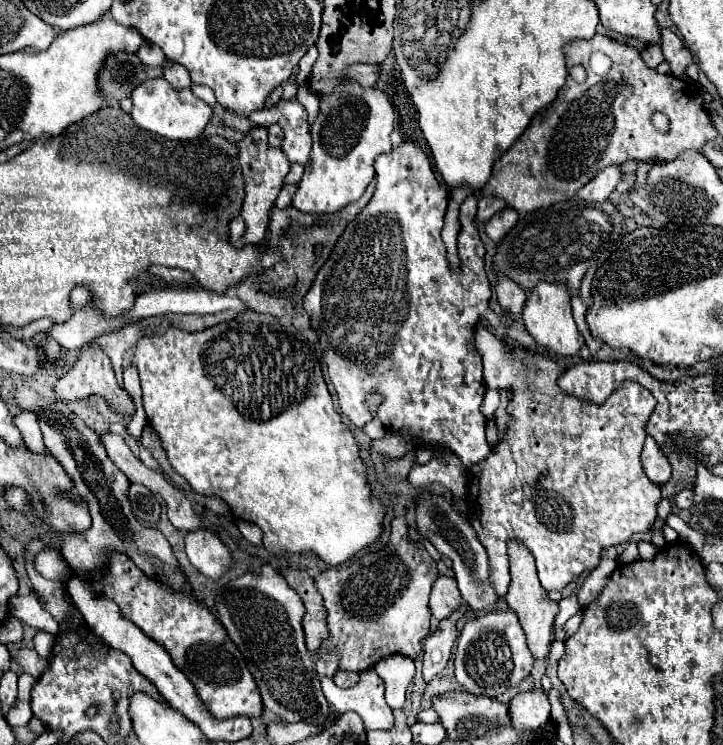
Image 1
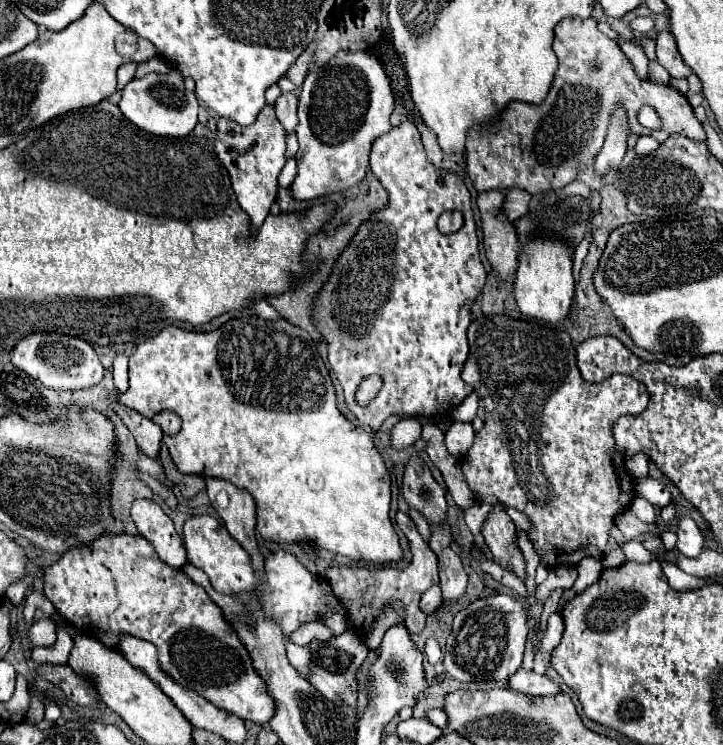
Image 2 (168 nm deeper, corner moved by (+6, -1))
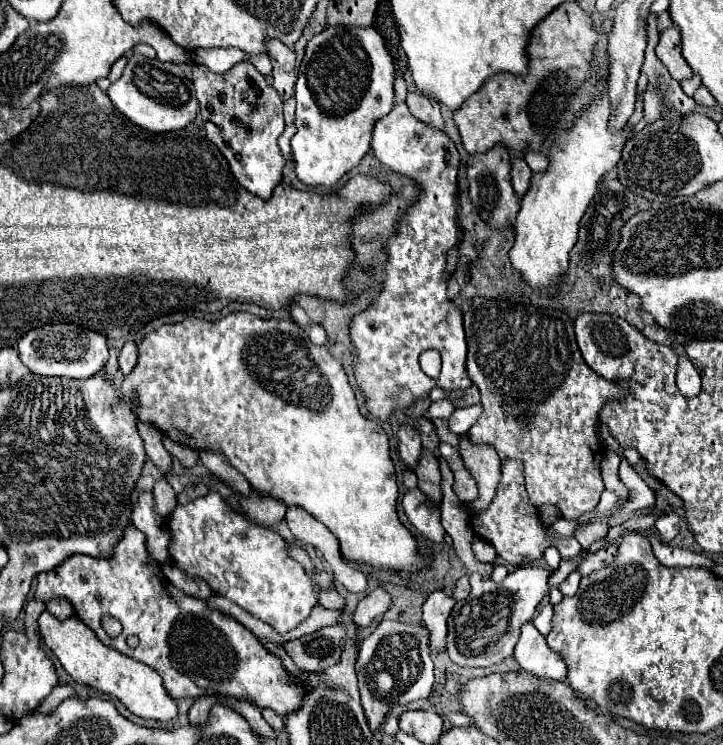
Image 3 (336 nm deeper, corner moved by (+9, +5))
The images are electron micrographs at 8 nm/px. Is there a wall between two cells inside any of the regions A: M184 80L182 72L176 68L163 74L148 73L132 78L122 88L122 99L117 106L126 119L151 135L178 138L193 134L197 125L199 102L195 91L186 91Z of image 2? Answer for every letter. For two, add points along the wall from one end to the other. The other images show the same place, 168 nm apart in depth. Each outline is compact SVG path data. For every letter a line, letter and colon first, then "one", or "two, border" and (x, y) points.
A: one

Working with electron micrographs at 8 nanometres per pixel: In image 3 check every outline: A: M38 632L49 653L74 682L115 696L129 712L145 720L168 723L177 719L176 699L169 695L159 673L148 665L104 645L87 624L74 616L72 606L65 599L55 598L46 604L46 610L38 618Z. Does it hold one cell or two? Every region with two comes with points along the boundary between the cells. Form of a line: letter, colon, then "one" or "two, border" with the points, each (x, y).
A: two, border (45, 611), (50, 612), (62, 621), (71, 615), (73, 616)

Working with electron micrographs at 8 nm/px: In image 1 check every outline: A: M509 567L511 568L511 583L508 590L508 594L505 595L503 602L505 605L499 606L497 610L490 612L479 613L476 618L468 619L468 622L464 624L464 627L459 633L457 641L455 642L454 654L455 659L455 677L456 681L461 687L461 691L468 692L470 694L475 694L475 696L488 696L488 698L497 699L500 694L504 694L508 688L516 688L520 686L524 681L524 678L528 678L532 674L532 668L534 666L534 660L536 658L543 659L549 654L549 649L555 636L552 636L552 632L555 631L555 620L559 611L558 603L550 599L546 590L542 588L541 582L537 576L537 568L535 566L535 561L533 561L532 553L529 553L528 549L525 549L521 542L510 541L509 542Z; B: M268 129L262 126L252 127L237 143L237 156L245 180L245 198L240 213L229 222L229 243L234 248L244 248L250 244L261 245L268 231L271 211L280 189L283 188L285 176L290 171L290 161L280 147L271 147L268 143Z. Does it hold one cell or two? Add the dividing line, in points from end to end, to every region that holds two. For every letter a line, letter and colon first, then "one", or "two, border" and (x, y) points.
A: two, border (504, 605), (515, 614), (525, 635), (527, 648), (534, 659)
B: one

